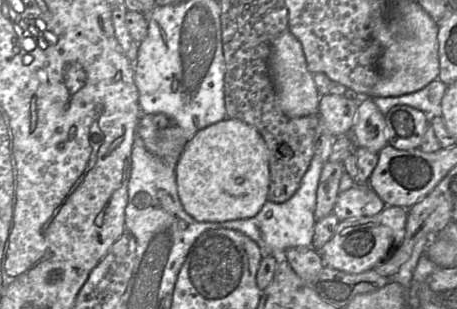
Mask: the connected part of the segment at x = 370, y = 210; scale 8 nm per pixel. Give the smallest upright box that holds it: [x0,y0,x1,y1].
[333,184,386,221]

